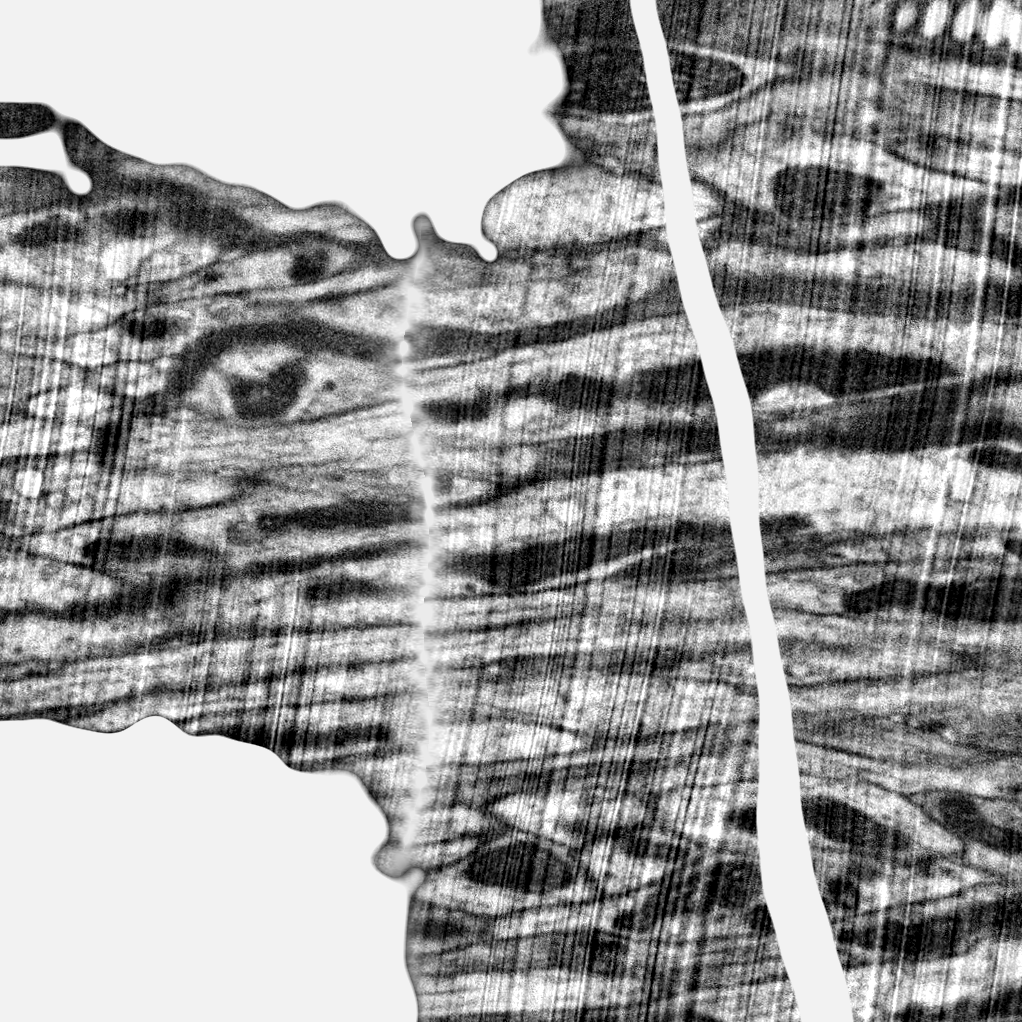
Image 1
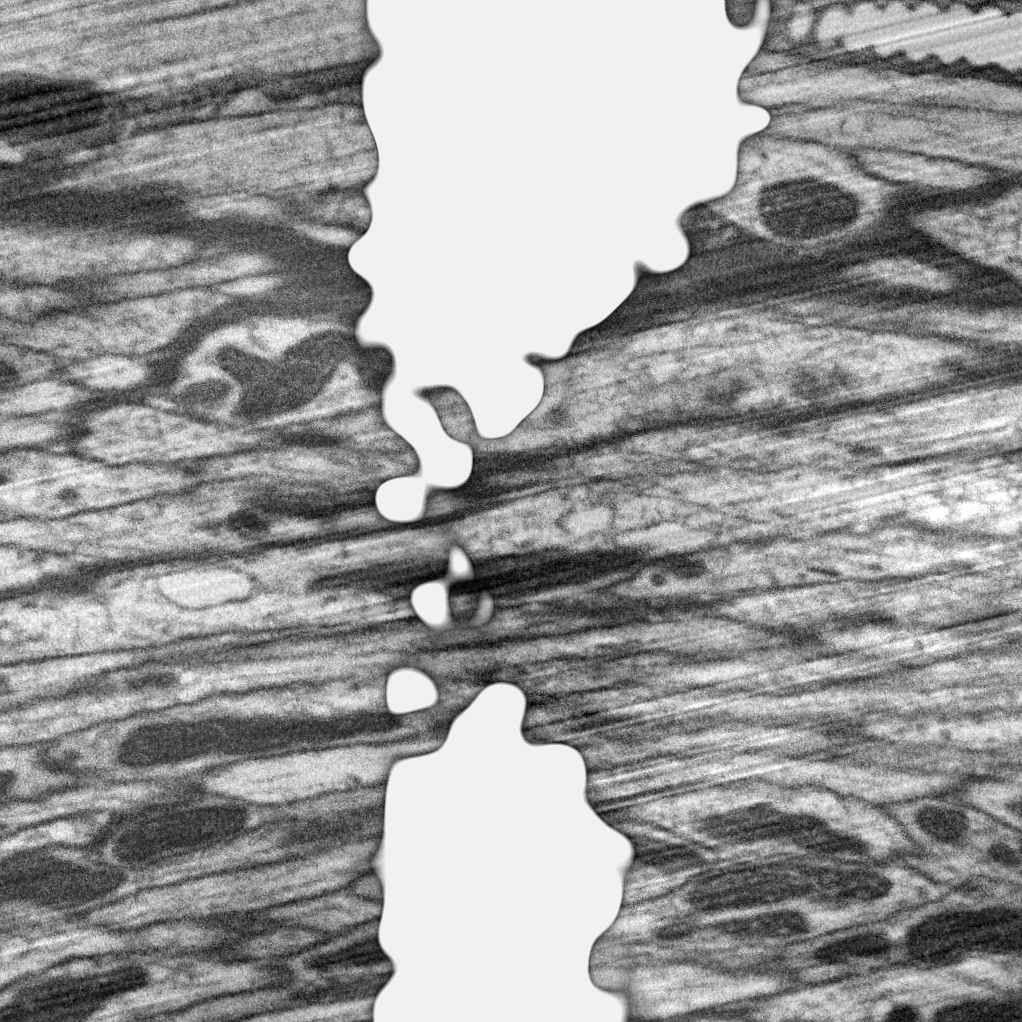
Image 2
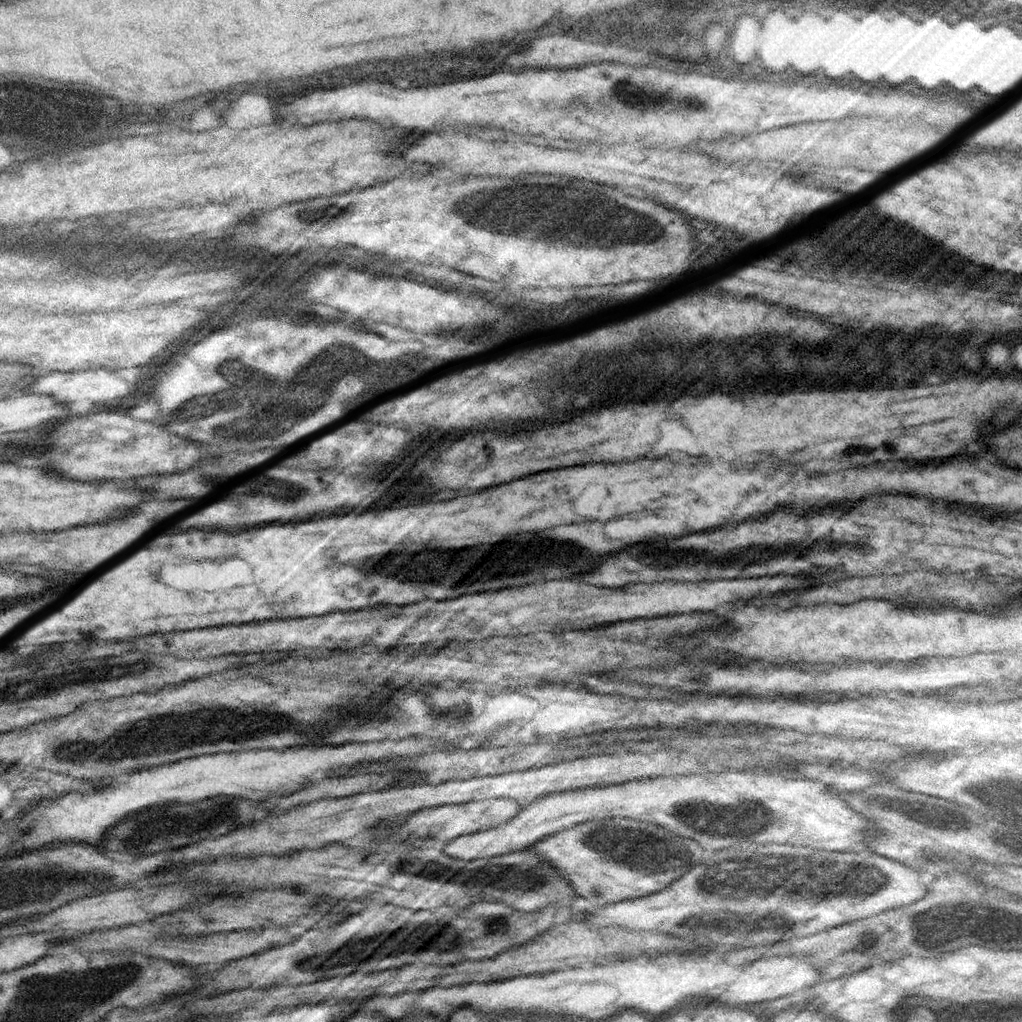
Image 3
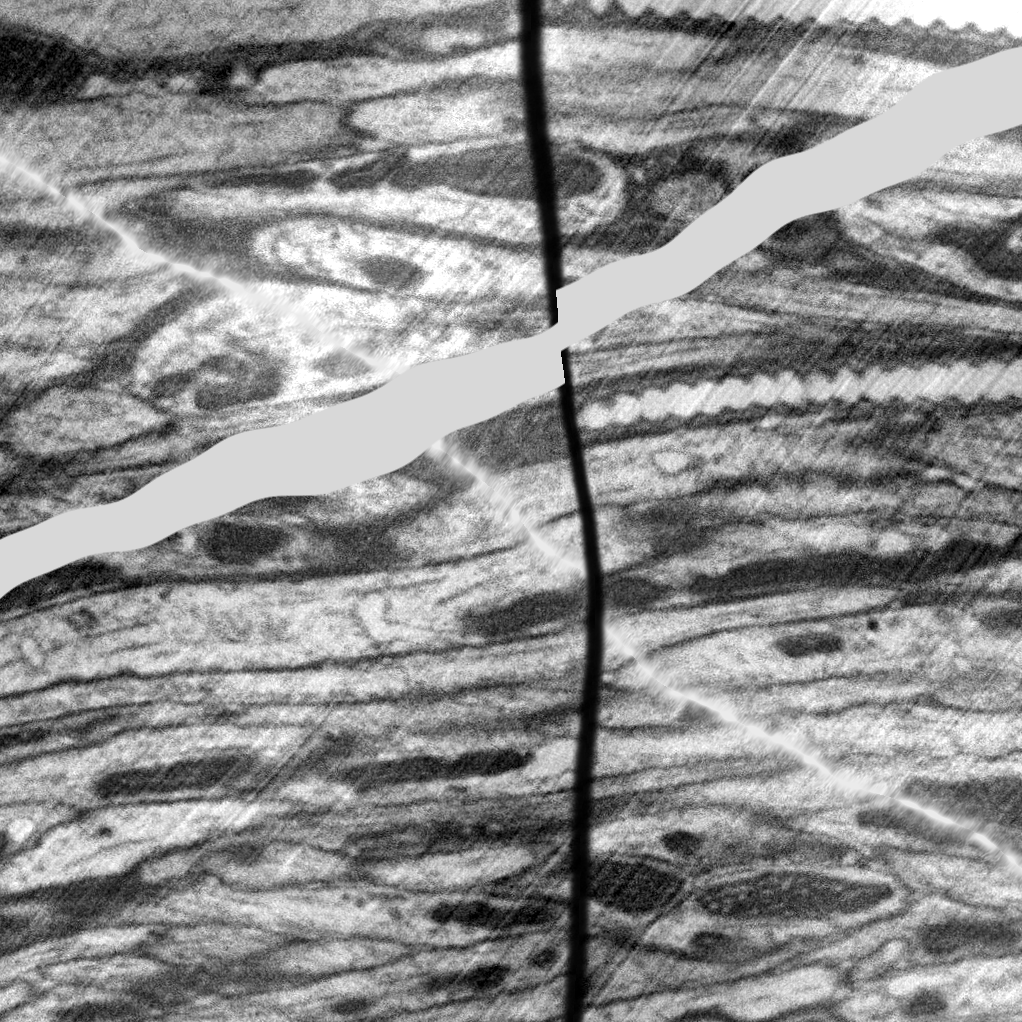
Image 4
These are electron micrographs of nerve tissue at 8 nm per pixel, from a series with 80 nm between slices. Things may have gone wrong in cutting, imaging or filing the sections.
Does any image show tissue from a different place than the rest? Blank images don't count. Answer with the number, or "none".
none

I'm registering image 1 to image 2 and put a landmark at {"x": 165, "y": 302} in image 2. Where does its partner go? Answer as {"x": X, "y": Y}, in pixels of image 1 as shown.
{"x": 153, "y": 315}

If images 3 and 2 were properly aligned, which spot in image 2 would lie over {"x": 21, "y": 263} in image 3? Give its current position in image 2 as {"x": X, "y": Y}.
{"x": 17, "y": 255}

